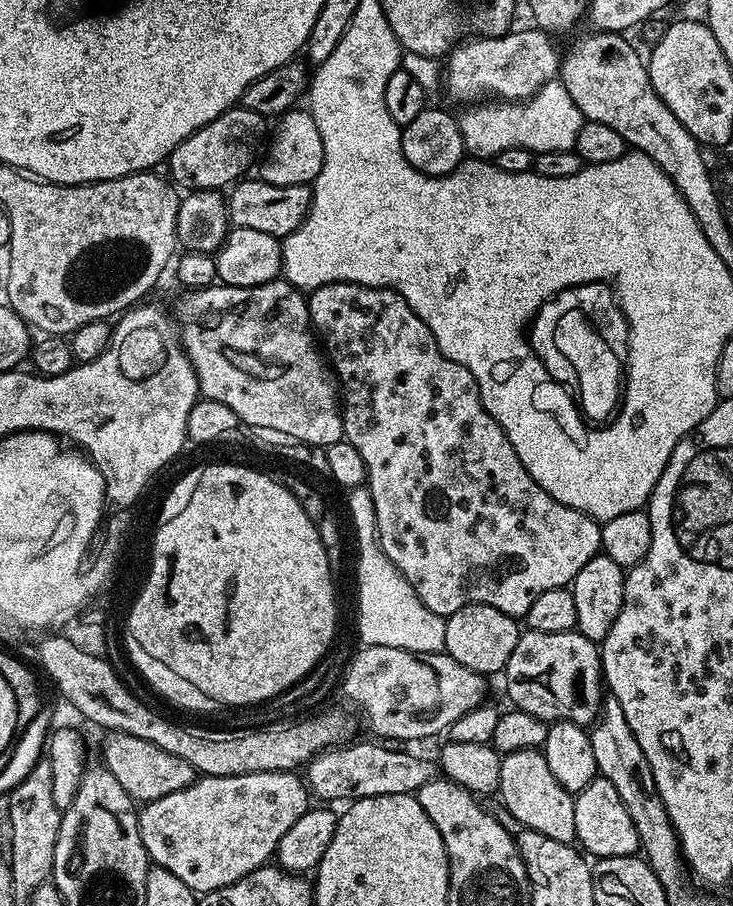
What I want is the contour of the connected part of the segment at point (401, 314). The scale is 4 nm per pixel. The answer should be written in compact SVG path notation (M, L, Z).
M338 282L311 289L306 299L315 335L330 361L330 367L342 393L344 439L354 446L354 450L358 450L358 454L362 454L362 462L366 462L366 487L372 495L372 505L376 511L376 535L380 548L386 558L390 558L390 562L394 562L397 570L411 582L423 604L434 610L434 614L445 618L462 610L462 606L471 604L494 606L494 610L502 610L502 614L524 618L527 617L530 606L534 606L534 598L538 598L538 594L546 594L546 590L555 588L568 588L578 570L582 570L582 566L586 566L586 562L590 562L590 558L594 558L601 551L601 525L586 513L559 504L550 494L546 494L546 490L542 490L542 486L538 486L538 482L534 482L534 478L530 478L526 466L522 466L518 454L514 454L510 438L506 438L502 426L498 426L498 422L494 422L494 418L490 418L490 414L482 406L478 382L472 369L442 354L426 322L422 322L422 318L418 318L418 314L410 310L406 298L402 298L402 294L392 288L371 288L361 284Z

